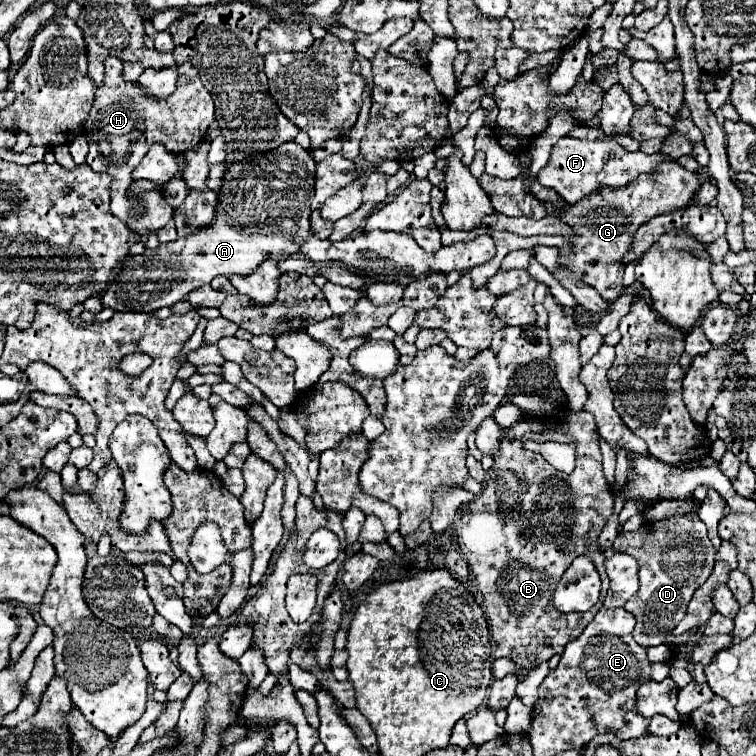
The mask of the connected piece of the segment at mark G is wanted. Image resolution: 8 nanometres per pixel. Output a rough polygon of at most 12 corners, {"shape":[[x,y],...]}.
{"shape":[[662,162],[546,212],[574,230],[558,262],[616,300],[636,230],[688,208],[700,176]]}

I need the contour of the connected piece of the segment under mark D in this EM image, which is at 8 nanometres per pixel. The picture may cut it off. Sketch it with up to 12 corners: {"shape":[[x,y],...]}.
{"shape":[[698,516],[618,536],[640,590],[626,602],[634,640],[658,646],[712,574]]}

